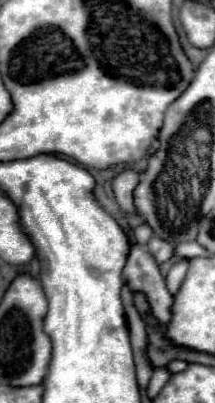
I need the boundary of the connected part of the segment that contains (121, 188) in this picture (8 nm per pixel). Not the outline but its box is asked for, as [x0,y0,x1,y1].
[113,170,139,214]

